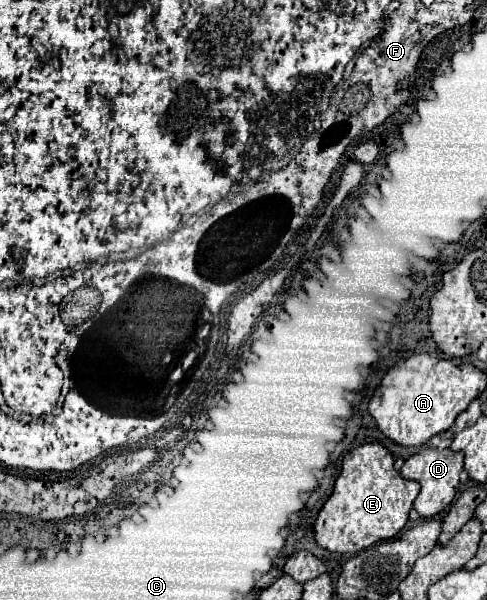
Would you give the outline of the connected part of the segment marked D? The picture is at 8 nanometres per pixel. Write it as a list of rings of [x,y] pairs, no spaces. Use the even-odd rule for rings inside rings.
[[[425,447],[423,451],[411,455],[403,467],[401,467],[401,475],[405,479],[415,479],[421,483],[421,491],[413,503],[413,507],[417,509],[417,513],[421,517],[433,517],[437,513],[441,513],[457,495],[457,487],[459,487],[459,473],[463,469],[463,453],[461,451],[451,451],[451,449],[433,449],[433,447]]]

